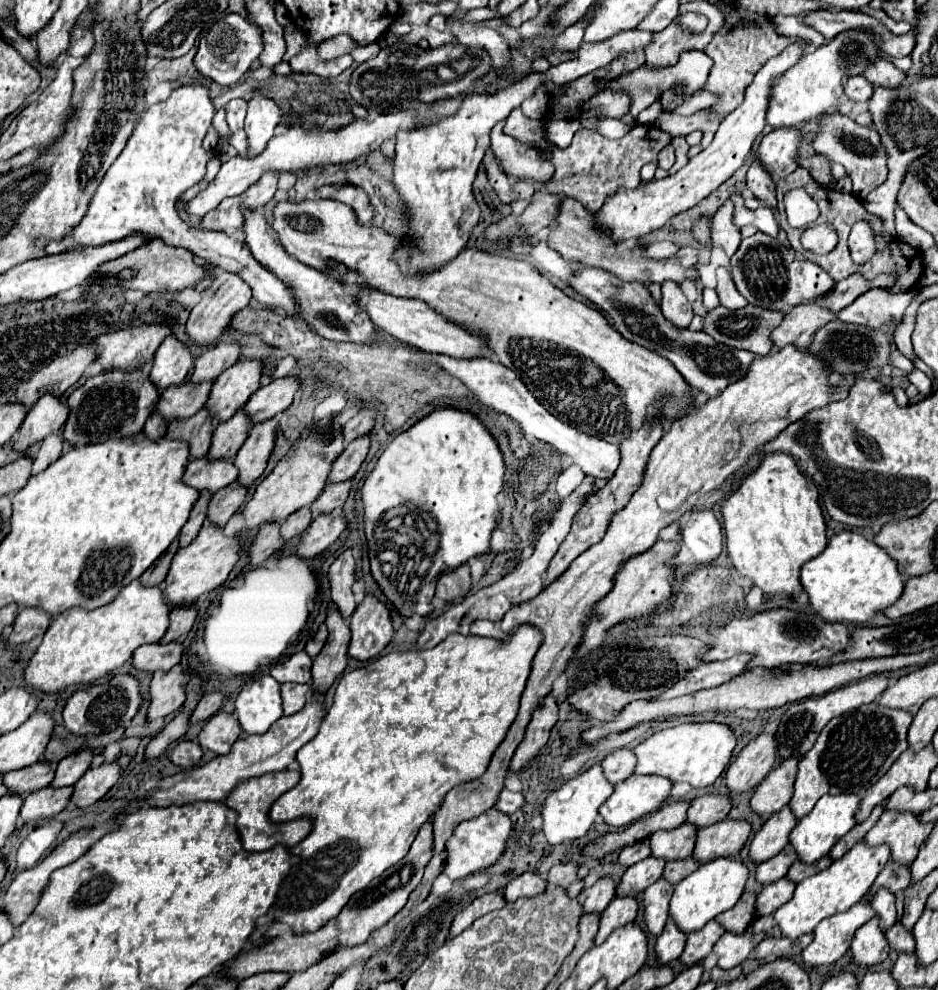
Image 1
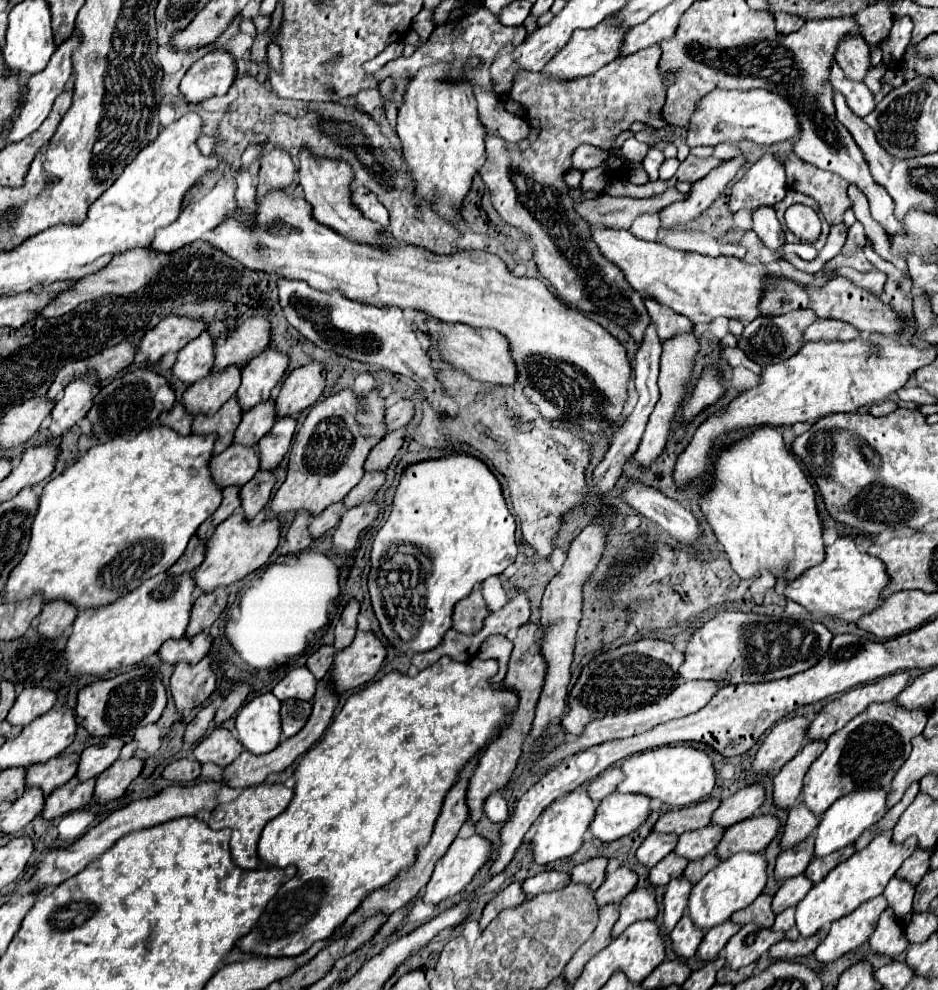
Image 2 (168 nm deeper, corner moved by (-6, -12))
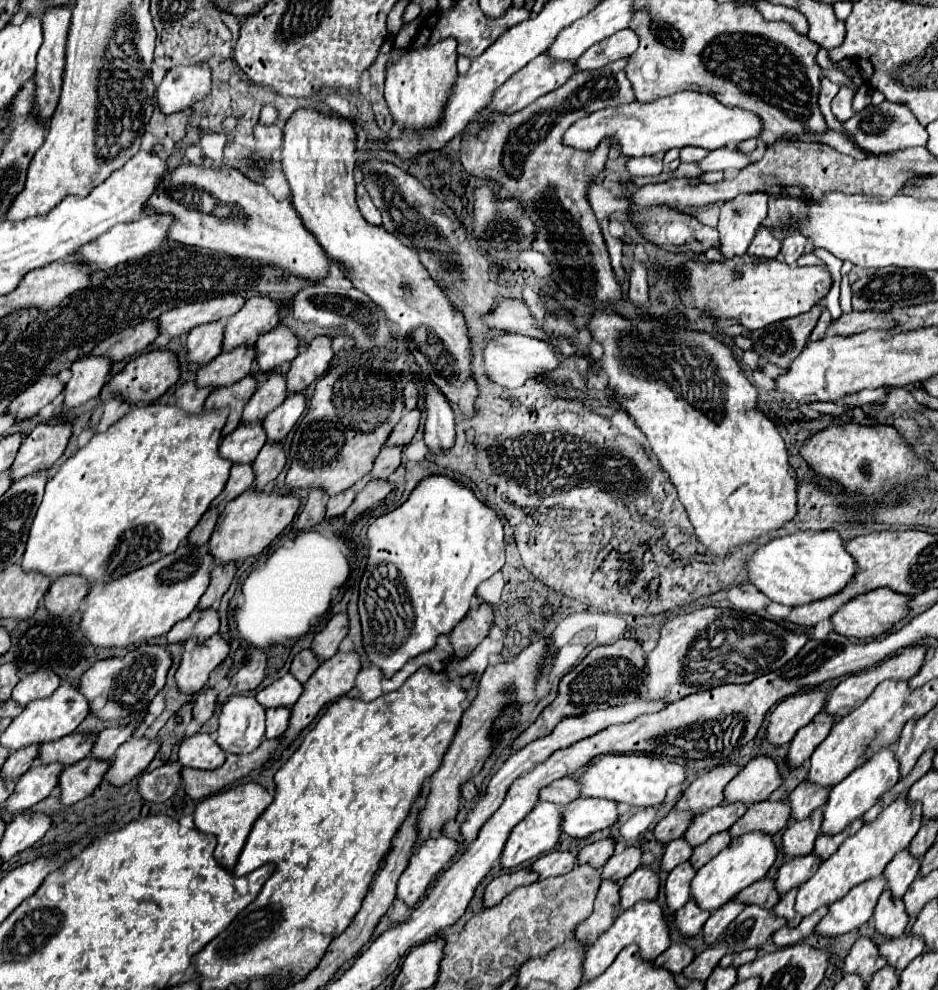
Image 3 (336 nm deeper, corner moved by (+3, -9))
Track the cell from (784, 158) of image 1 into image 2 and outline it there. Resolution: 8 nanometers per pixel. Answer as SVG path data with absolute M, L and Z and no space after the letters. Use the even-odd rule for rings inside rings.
M766 153L732 187L730 211L736 213L742 207L752 211L762 205L774 205L784 199L786 191L788 183L784 163L774 153Z

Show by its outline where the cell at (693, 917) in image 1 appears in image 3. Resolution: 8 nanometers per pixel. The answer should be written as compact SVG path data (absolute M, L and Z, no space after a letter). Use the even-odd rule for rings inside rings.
M755 830L755 832L747 832L743 836L733 838L731 842L733 842L731 846L721 850L711 862L707 862L703 868L699 868L699 872L695 874L695 878L691 882L691 896L697 900L697 904L703 910L713 912L713 910L721 908L723 904L727 904L731 898L737 896L737 892L747 888L749 884L761 880L777 858L777 846L775 846L775 840L771 834Z

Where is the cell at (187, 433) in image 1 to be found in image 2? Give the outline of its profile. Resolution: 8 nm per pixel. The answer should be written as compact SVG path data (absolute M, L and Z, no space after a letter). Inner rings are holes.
M232 397L218 409L216 415L212 415L212 417L196 415L194 423L192 423L192 433L194 435L214 433L216 435L214 455L218 455L226 447L232 445L232 437L234 437L234 431L236 431L238 423L240 423L240 417L242 417L242 411L236 403L236 397Z

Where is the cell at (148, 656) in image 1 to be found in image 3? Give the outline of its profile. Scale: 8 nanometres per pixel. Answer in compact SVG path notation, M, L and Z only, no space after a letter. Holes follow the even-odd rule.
M215 608L195 610L187 620L175 624L171 632L167 632L167 640L171 642L185 642L191 636L199 636L199 640L207 640L219 630L219 612Z

